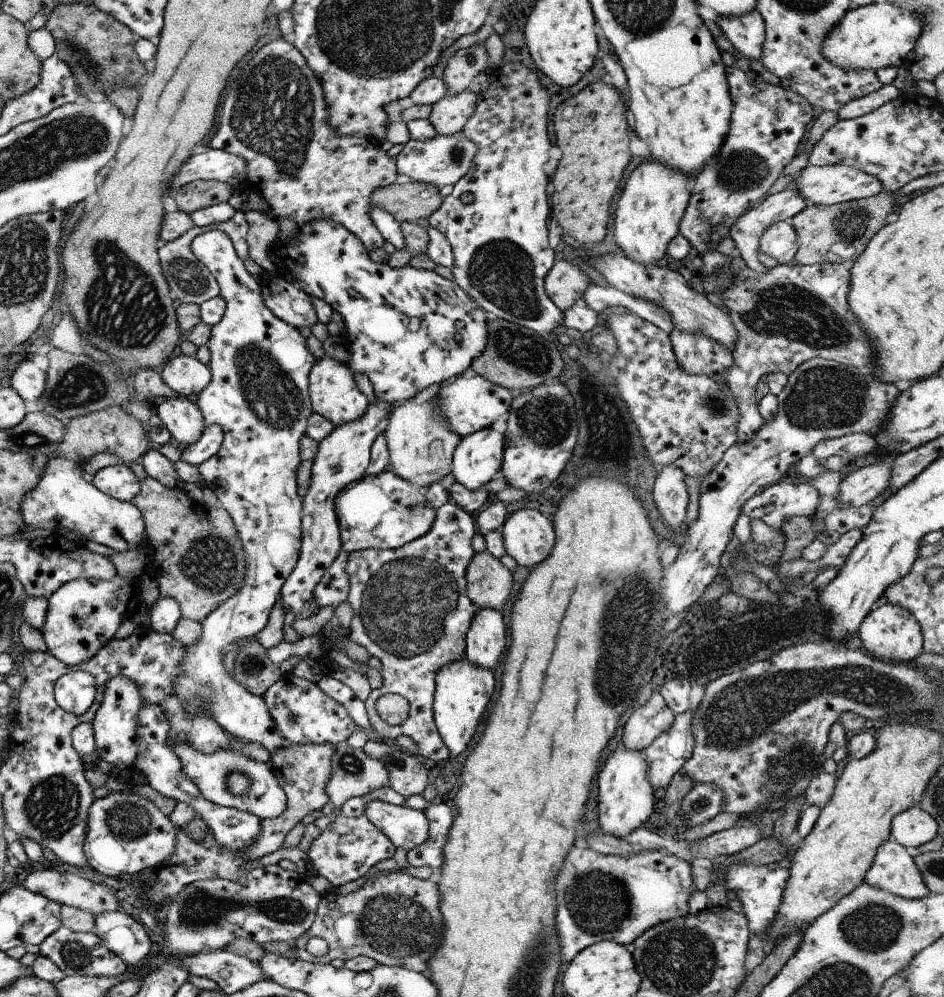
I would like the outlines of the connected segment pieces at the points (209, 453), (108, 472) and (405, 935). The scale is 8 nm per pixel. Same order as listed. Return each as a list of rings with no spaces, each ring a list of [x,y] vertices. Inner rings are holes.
[[[218,424],[205,427],[200,438],[186,446],[182,451],[181,459],[192,466],[199,467],[203,462],[212,458],[220,450],[223,442],[223,430]]]
[[[125,463],[100,469],[91,483],[100,492],[121,501],[131,501],[140,490],[138,477]]]
[[[402,871],[391,872],[367,878],[357,891],[342,895],[338,888],[332,887],[321,897],[316,918],[307,934],[292,943],[298,959],[323,965],[335,958],[347,961],[362,955],[379,964],[430,974],[428,960],[440,948],[444,936],[440,890],[434,882],[414,878]],[[313,936],[328,943],[325,955],[315,957],[306,949],[309,937]]]

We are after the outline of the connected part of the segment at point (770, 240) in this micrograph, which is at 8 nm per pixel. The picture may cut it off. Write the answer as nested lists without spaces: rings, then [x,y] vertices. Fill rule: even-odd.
[[[774,222],[760,236],[760,251],[775,258],[779,264],[790,264],[795,260],[799,240],[790,222]]]

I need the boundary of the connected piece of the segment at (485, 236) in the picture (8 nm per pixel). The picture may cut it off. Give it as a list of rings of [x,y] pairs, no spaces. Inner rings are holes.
[[[509,62],[489,71],[487,76],[489,87],[484,94],[477,95],[479,101],[476,104],[476,110],[474,111],[474,114],[470,116],[470,120],[466,122],[461,131],[462,135],[466,136],[466,138],[470,138],[470,140],[478,146],[478,152],[476,152],[476,156],[474,156],[468,174],[462,176],[462,178],[454,184],[452,193],[445,196],[442,200],[442,204],[438,206],[438,210],[435,210],[434,214],[429,216],[429,224],[436,228],[436,230],[440,230],[440,232],[446,236],[446,240],[448,240],[451,249],[453,250],[454,266],[452,266],[451,271],[453,272],[456,284],[458,284],[466,294],[472,296],[472,298],[478,302],[480,308],[486,310],[486,313],[490,316],[512,321],[518,326],[526,327],[540,335],[553,338],[553,332],[560,326],[560,322],[562,322],[562,318],[564,318],[564,313],[562,310],[558,310],[556,304],[548,298],[544,285],[546,275],[556,261],[554,259],[556,250],[550,248],[550,244],[548,244],[547,223],[548,218],[550,217],[549,193],[551,189],[550,178],[547,176],[546,172],[544,172],[544,164],[546,164],[548,158],[550,158],[549,152],[552,146],[547,131],[548,92],[546,92],[546,88],[540,86],[536,74],[534,74],[532,70],[528,70],[526,66],[522,66],[522,64],[512,64],[512,62]],[[464,193],[469,193],[473,197],[473,200],[468,204],[463,203],[461,200],[461,196]]]

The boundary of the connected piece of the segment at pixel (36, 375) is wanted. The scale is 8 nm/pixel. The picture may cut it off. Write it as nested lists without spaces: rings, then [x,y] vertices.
[[[23,361],[11,376],[12,388],[26,402],[39,402],[46,390],[46,373],[32,361]]]

